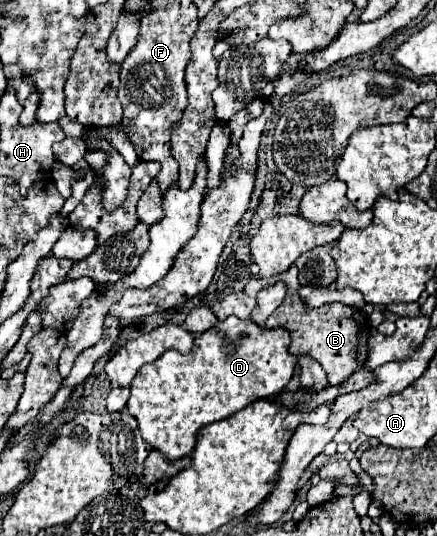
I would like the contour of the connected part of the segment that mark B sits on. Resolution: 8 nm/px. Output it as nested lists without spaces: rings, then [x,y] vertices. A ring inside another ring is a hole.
[[[287,294],[283,304],[271,314],[265,322],[267,328],[283,326],[291,334],[291,354],[299,356],[305,354],[313,360],[317,360],[325,374],[327,374],[327,384],[329,386],[339,386],[343,384],[351,374],[361,370],[367,362],[369,354],[369,336],[371,336],[371,324],[353,306],[345,304],[327,304],[319,308],[309,308],[297,294]],[[367,332],[367,336],[365,336]]]

